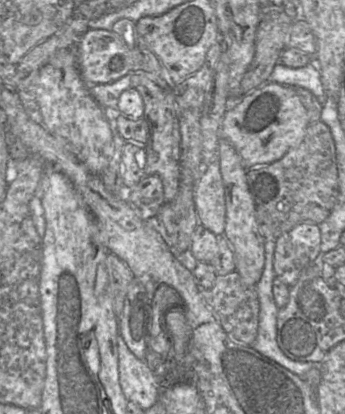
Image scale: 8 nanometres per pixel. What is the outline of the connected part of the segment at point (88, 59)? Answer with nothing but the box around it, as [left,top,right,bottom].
[77,29,132,85]

